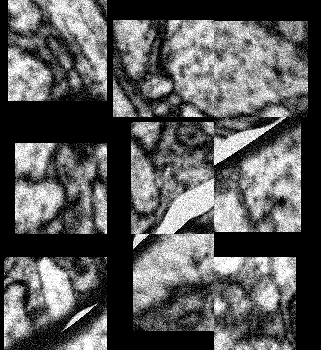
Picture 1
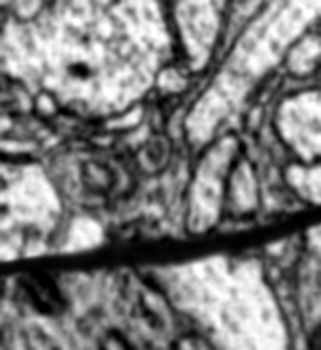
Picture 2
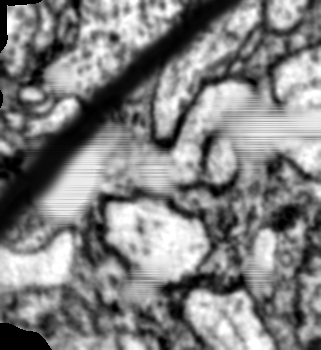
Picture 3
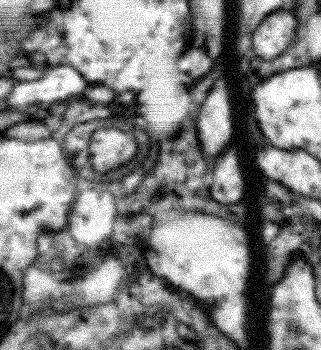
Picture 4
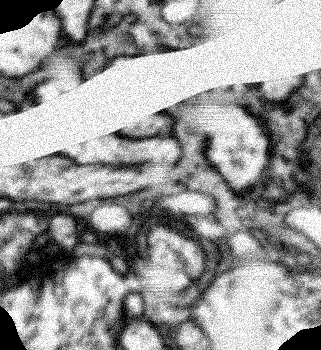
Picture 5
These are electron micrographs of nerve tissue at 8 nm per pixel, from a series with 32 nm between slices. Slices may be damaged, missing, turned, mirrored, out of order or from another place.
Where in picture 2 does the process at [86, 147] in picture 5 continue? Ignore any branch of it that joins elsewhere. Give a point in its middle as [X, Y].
[206, 196]

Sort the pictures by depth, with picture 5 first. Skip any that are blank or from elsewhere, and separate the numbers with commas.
5, 3, 4, 1, 2

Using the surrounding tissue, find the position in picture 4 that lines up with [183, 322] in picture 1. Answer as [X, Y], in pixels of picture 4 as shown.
[191, 339]

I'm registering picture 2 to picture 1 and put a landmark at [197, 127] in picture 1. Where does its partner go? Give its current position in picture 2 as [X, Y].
[150, 139]

